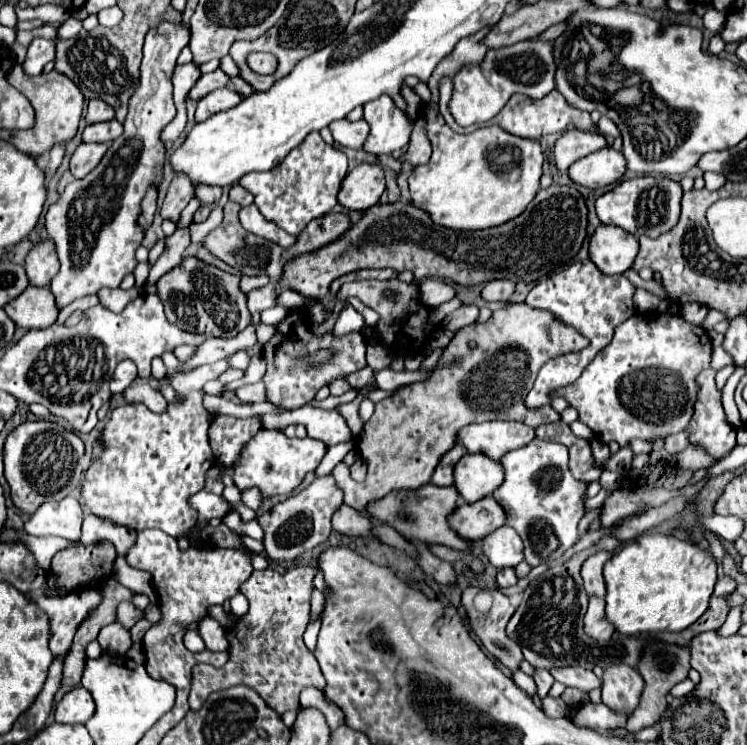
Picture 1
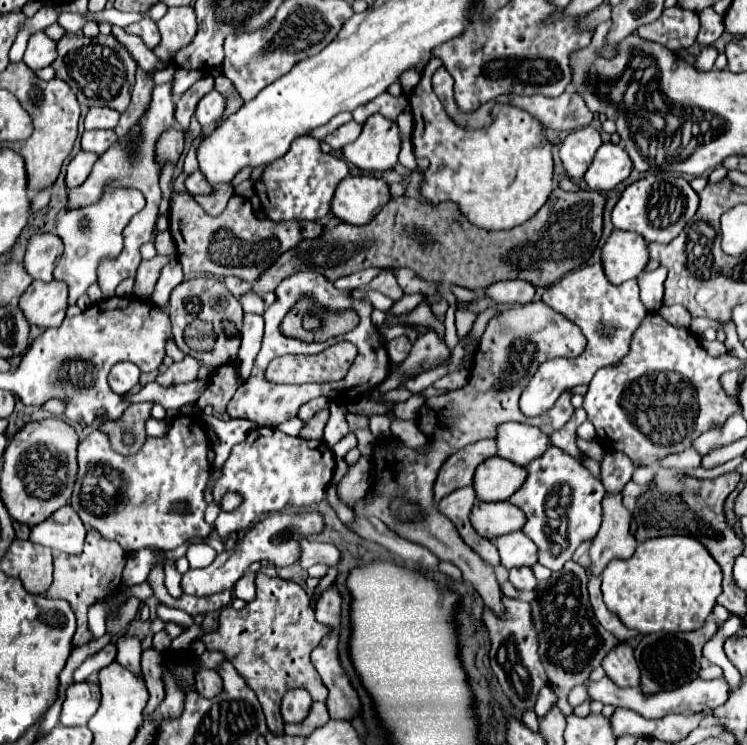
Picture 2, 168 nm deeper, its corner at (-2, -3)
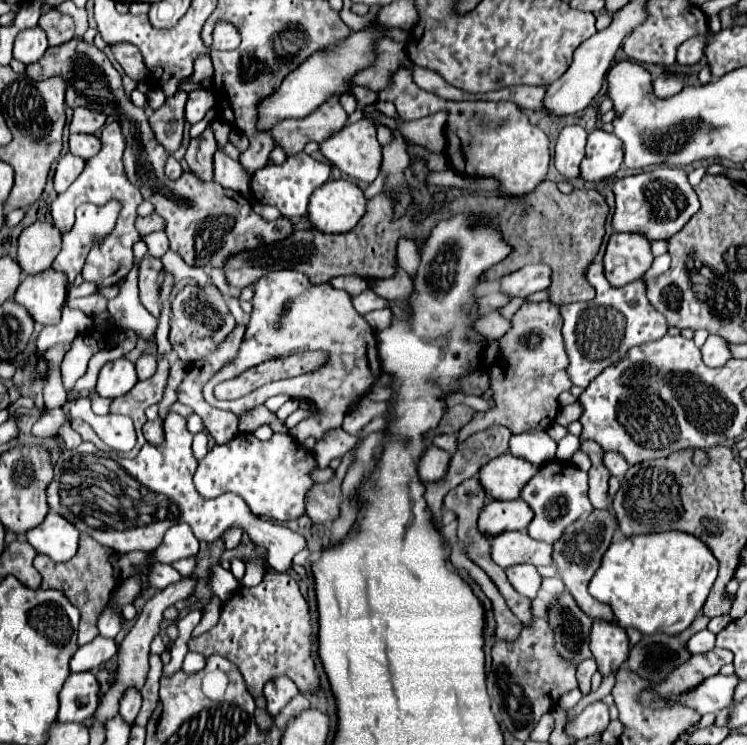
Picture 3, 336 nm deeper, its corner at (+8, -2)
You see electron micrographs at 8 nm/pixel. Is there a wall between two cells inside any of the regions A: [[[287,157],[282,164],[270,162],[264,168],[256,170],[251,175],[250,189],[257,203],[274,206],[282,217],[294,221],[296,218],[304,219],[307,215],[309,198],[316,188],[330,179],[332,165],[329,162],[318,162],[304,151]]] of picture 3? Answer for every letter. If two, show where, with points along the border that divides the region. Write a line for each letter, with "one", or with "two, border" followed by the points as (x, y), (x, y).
A: one

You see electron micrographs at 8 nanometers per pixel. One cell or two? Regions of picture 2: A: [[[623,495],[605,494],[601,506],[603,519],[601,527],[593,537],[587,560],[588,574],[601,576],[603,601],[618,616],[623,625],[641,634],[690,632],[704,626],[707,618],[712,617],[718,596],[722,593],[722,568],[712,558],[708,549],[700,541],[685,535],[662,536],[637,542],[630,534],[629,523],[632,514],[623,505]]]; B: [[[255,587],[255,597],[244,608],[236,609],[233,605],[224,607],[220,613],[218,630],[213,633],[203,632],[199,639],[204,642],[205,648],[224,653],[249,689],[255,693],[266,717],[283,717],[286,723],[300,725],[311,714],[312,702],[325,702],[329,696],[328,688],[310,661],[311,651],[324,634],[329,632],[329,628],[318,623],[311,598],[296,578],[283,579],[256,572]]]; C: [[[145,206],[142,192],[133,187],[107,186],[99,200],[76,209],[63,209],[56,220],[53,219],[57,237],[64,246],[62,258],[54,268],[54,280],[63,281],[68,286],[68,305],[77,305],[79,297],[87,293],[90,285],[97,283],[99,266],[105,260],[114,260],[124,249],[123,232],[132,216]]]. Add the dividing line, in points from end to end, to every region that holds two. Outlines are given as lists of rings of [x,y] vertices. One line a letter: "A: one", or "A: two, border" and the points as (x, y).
A: two, border (639, 542), (634, 552), (628, 558), (614, 558), (601, 571), (601, 575)
B: two, border (312, 701), (303, 688), (291, 688), (283, 695), (280, 701), (280, 713), (282, 716)
C: one

